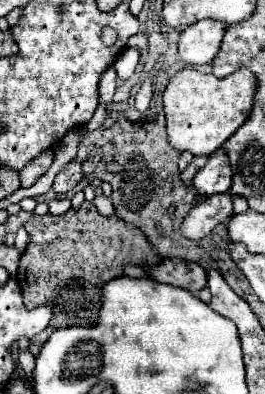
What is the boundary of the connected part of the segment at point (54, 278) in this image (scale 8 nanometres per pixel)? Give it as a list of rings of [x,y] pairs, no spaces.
[[[84,201],[80,209],[70,209],[64,215],[42,215],[42,217],[32,217],[24,229],[30,233],[30,243],[20,259],[20,267],[16,273],[16,281],[22,289],[24,295],[24,305],[28,309],[36,309],[44,303],[48,303],[52,307],[52,319],[50,325],[34,335],[30,339],[30,353],[38,355],[42,345],[46,343],[46,339],[58,331],[58,329],[68,329],[72,325],[82,325],[82,327],[92,327],[98,321],[100,315],[100,307],[102,307],[102,287],[110,281],[116,279],[124,273],[126,265],[140,265],[140,267],[156,267],[158,265],[158,257],[152,251],[146,235],[134,227],[132,223],[126,223],[118,217],[102,217],[98,213],[98,209],[94,207],[94,203]]]

